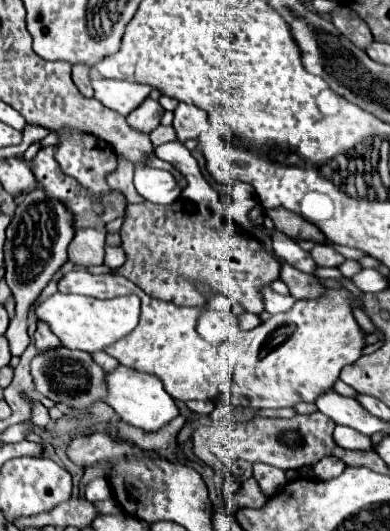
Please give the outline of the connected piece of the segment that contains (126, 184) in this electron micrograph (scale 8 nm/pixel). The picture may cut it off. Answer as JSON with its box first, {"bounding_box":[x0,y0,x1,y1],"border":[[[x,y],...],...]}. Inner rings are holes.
{"bounding_box":[107,152,143,204],"border":[[[115,152],[115,158],[117,158],[117,168],[107,176],[107,184],[119,192],[125,194],[127,202],[133,204],[133,202],[143,202],[143,196],[137,194],[135,186],[133,186],[133,174],[137,170],[137,164],[127,160],[125,156],[117,154]]]}

